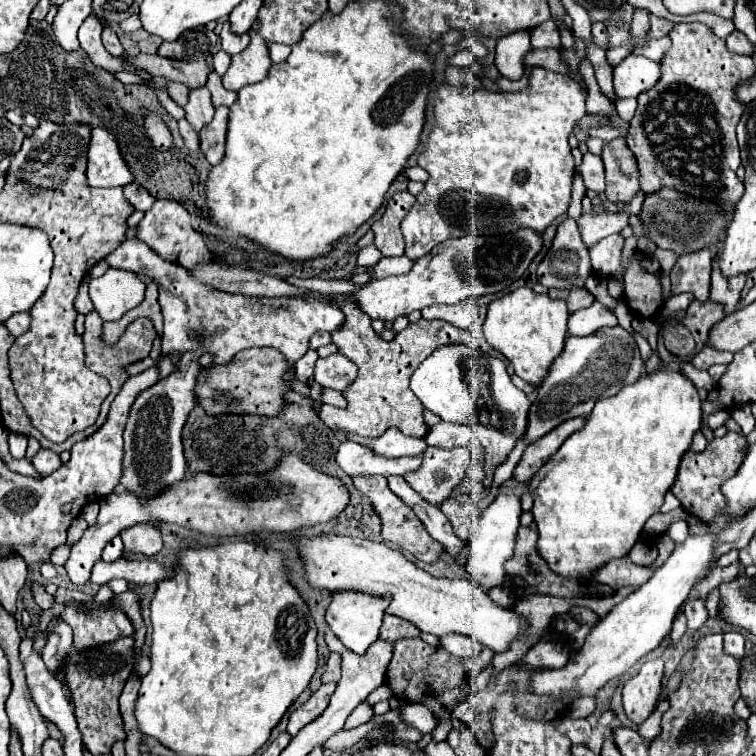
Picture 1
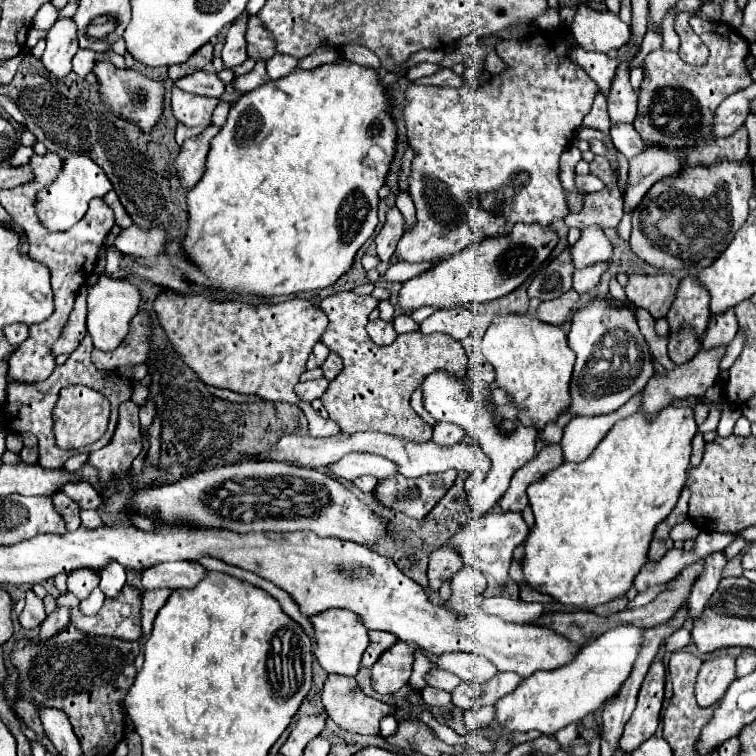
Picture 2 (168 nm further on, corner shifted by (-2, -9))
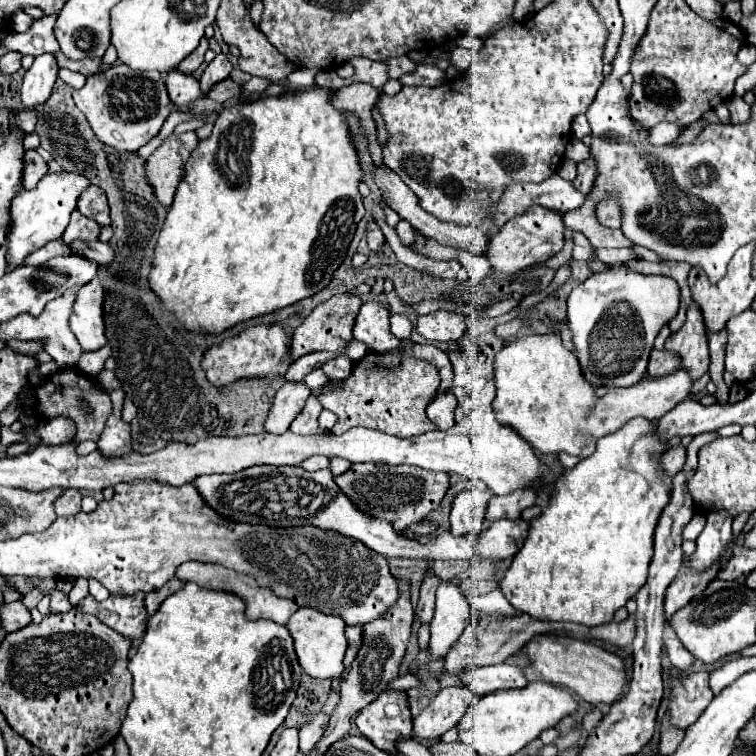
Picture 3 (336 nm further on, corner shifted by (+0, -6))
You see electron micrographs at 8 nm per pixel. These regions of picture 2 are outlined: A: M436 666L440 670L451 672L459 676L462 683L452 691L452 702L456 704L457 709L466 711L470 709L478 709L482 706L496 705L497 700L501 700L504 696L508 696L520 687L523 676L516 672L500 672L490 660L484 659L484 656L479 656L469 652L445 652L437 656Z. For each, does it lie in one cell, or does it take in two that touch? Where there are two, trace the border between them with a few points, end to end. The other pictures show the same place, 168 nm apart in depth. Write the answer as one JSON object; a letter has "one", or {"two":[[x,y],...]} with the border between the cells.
{"A":{"two":[[499,671],[482,683],[474,681],[463,682]]}}

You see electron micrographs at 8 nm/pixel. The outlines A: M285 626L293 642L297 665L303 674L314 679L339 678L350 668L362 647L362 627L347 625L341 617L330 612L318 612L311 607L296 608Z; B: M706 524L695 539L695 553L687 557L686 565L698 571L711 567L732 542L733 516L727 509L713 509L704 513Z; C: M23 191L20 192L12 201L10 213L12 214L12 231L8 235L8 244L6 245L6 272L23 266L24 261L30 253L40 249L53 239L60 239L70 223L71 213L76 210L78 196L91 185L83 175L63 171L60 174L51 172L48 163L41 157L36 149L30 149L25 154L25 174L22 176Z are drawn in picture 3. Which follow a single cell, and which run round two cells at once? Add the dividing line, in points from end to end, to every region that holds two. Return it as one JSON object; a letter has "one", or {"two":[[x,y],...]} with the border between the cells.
{"A":{"two":[[345,624],[344,636],[346,647],[342,659],[345,670]]},"B":"one","C":{"two":[[50,171],[33,188],[23,190]]}}

